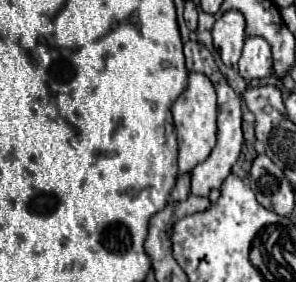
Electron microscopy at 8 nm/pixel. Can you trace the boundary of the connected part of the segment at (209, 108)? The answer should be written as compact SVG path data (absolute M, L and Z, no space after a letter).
M190 73L188 87L172 105L172 115L178 138L178 167L180 173L190 173L216 145L216 91L206 75Z

